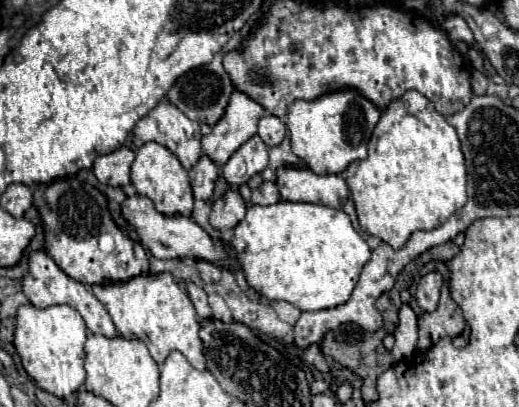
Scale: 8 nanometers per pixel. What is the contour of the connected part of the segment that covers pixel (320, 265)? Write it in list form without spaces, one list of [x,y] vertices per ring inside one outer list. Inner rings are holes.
[[[279,201],[275,205],[251,205],[245,219],[233,229],[231,247],[239,269],[245,273],[247,285],[269,301],[287,301],[299,311],[321,311],[345,303],[359,279],[363,265],[371,257],[365,239],[353,229],[347,213],[315,203]]]

